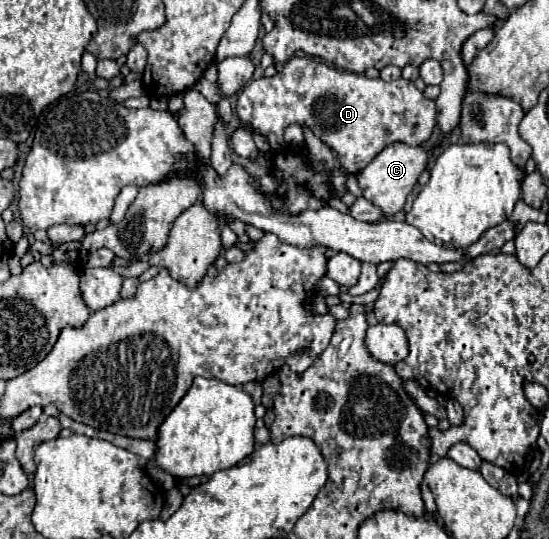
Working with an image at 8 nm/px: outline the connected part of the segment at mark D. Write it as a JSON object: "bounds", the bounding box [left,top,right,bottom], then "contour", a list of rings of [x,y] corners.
{"bounds":[236,56,436,173],"contour":[[[308,56],[293,57],[274,77],[262,77],[250,81],[238,95],[236,113],[242,123],[250,123],[254,131],[262,133],[268,139],[270,147],[276,151],[278,147],[280,149],[284,147],[282,135],[288,125],[298,123],[300,127],[302,125],[310,127],[314,135],[320,137],[322,143],[326,143],[334,151],[340,169],[344,169],[346,173],[360,173],[390,143],[398,143],[398,141],[406,145],[426,143],[436,127],[434,101],[424,97],[424,93],[420,93],[412,81],[402,77],[390,83],[382,79],[368,79],[366,75],[336,69],[322,60]]]}

